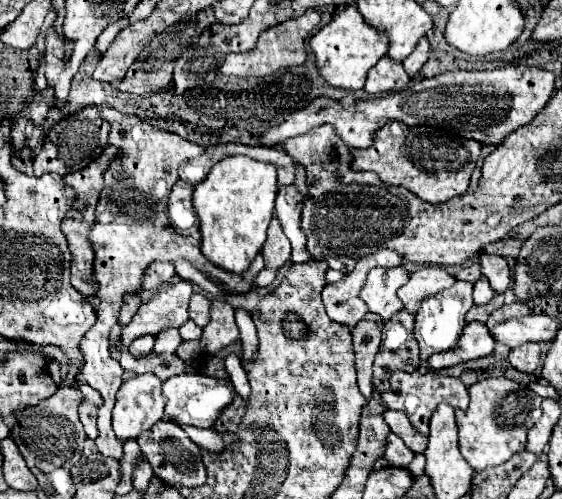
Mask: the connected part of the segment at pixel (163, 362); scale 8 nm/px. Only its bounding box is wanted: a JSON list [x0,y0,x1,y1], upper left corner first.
[109,326,183,382]

